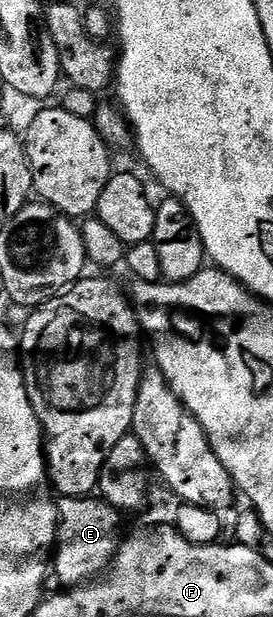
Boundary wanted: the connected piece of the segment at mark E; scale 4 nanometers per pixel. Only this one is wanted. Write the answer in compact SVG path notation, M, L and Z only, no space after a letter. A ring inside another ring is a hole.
M60 497L56 502L60 526L56 532L56 547L54 556L50 561L50 573L65 590L75 589L81 583L88 583L97 575L103 574L111 566L113 557L116 556L118 540L116 541L116 528L120 525L122 513L109 505L103 499L91 497Z

